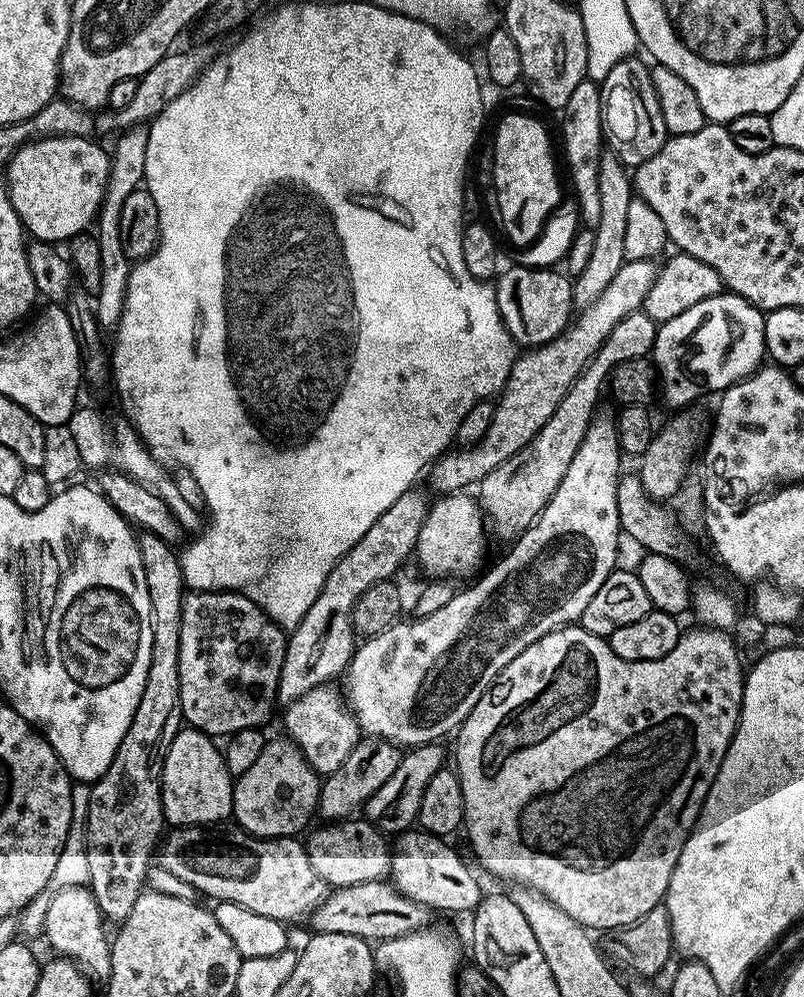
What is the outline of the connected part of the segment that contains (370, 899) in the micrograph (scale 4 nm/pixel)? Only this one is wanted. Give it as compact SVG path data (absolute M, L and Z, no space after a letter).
M375 880L345 888L332 888L324 901L310 913L310 921L313 933L354 934L369 942L379 942L427 929L430 924L428 916L430 910L426 906L406 898L391 883Z

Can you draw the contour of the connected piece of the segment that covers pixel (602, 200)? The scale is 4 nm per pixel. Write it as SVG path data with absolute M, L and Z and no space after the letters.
M601 151L596 175L598 194L595 203L595 207L600 208L600 213L596 216L596 224L594 223L594 246L586 270L582 270L582 274L572 280L572 303L577 309L594 302L594 298L598 298L598 294L602 294L602 290L606 290L606 286L613 281L614 274L622 270L626 260L626 217L630 211L630 202L634 199L632 180L628 175L629 169L612 151Z

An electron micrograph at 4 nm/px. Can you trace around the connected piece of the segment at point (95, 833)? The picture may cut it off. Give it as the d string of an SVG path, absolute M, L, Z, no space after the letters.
M147 531L139 533L138 543L146 574L146 590L150 590L152 611L150 670L146 674L146 690L142 690L142 698L138 698L138 710L134 710L130 730L126 730L126 738L122 738L122 746L118 746L118 754L114 754L114 762L110 762L110 770L106 770L106 774L102 774L102 778L91 785L88 803L90 878L87 887L91 888L100 907L100 913L108 922L125 920L130 910L134 910L134 902L138 902L141 892L145 891L148 869L153 863L154 853L161 843L162 833L166 828L164 803L160 797L160 775L164 773L164 759L170 750L170 742L174 742L182 727L178 686L178 646L186 585L182 578L180 556L172 553L175 552L173 545L167 544L162 538Z

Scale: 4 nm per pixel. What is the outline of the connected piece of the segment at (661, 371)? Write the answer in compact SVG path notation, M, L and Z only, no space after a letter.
M724 290L719 296L706 298L706 302L697 302L695 306L690 306L690 310L682 310L678 318L670 318L657 327L656 341L653 343L650 359L658 377L659 391L664 391L665 402L676 408L672 410L687 409L684 407L694 403L699 396L708 396L711 392L723 393L725 388L740 383L761 367L766 356L764 317L765 313L755 308L749 300Z

